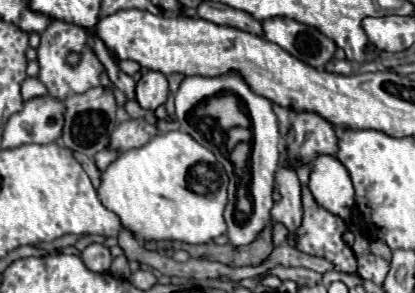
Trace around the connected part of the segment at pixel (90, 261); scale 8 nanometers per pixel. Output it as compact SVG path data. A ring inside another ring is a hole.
M90 244L88 248L82 250L82 260L92 272L108 272L110 270L110 250L104 244Z

